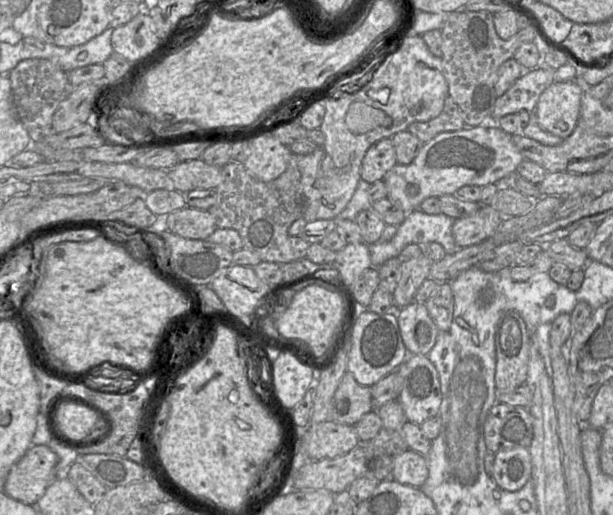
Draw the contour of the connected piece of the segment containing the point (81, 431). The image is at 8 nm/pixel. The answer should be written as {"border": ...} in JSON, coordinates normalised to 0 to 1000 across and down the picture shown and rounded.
{"border":[[[100,777],[88,792],[86,817],[104,849],[132,852],[150,839],[157,821],[157,804],[137,788]]]}

